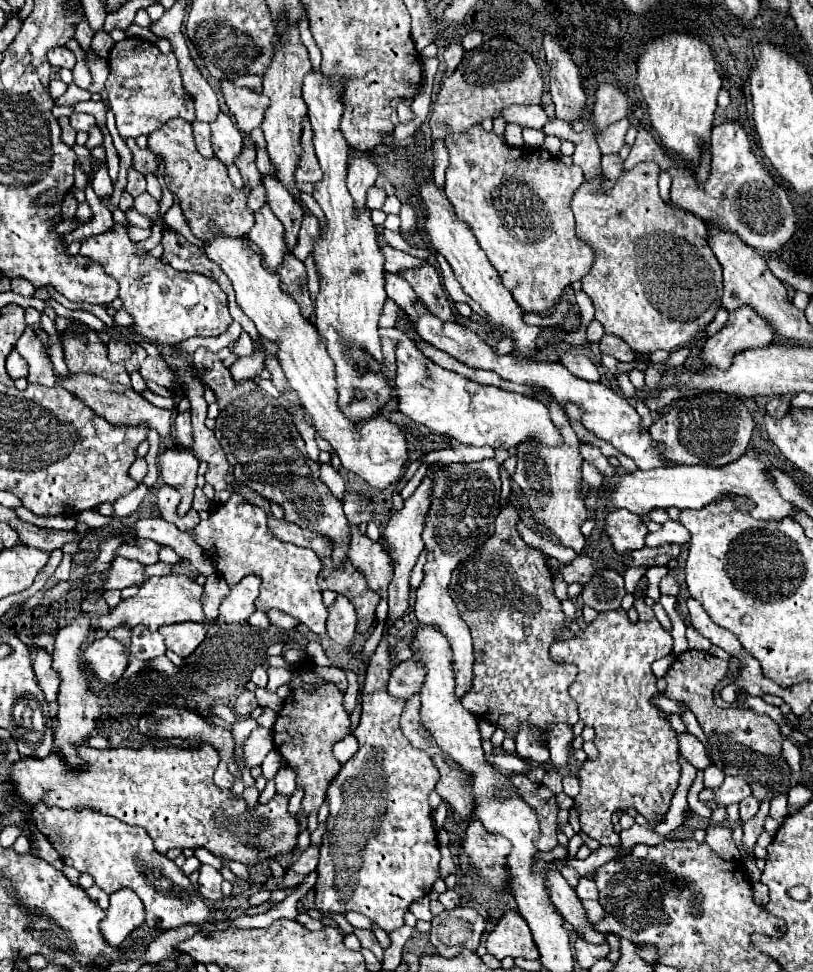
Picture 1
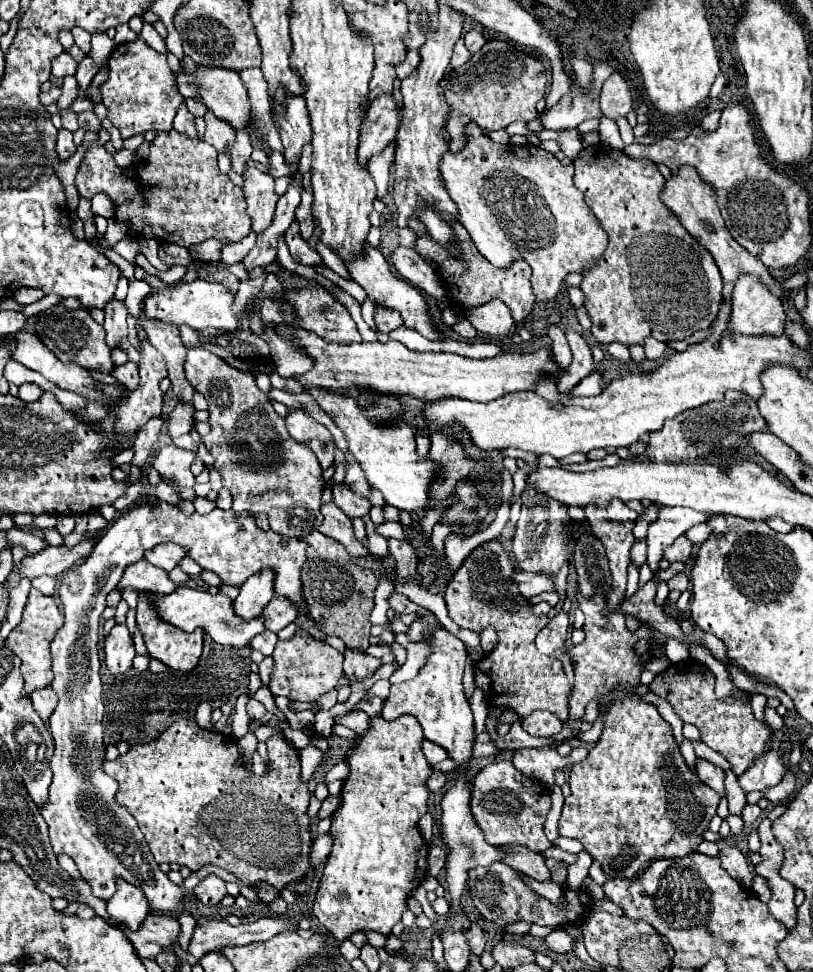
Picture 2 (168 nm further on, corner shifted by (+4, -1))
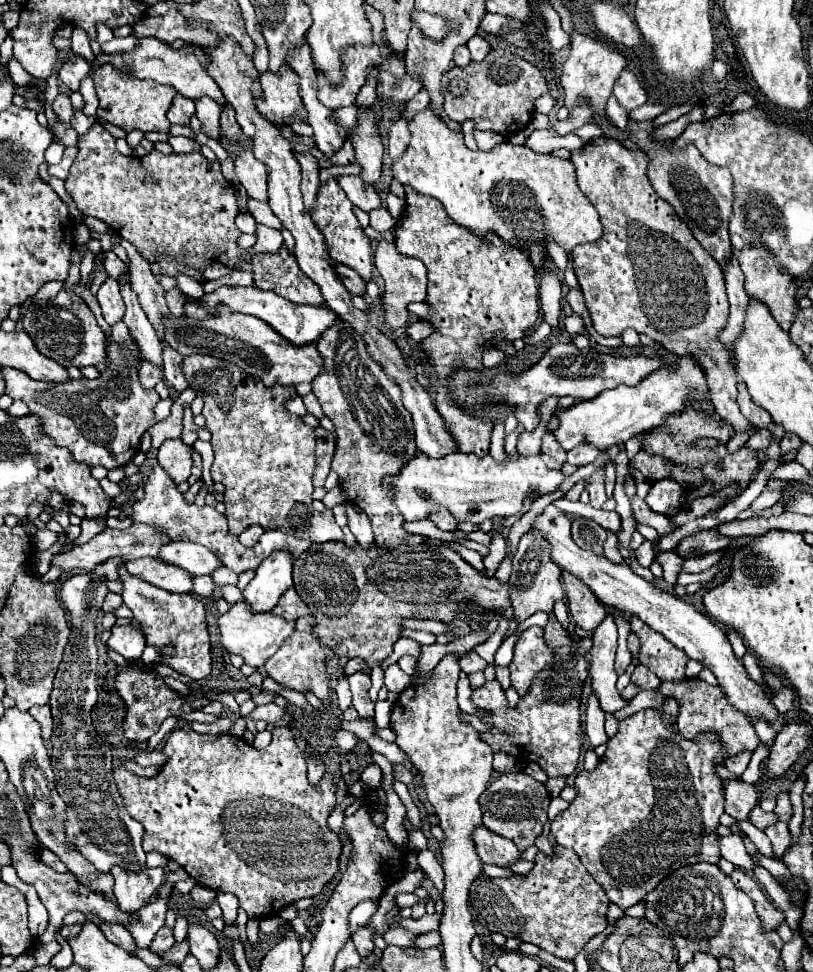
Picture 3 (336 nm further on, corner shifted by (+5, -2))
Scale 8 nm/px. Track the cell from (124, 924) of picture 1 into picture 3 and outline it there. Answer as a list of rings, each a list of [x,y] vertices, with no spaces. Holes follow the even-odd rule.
[[[113,866],[111,874],[115,876],[115,898],[121,910],[135,912],[145,902],[157,894],[159,886],[165,882],[163,868],[143,868],[139,872],[125,870],[121,866]]]

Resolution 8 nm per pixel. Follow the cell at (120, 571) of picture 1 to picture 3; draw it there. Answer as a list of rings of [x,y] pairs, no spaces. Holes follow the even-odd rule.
[[[139,558],[125,562],[127,570],[159,588],[165,588],[169,592],[191,592],[193,590],[193,576],[187,570],[181,570],[173,564],[167,564],[159,558]]]

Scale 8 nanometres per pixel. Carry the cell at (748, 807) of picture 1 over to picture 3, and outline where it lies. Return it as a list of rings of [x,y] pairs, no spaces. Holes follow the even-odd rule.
[[[759,804],[753,808],[753,812],[751,812],[751,822],[759,828],[759,830],[765,830],[767,826],[771,826],[771,824],[777,824],[779,822],[779,818],[777,818],[777,814],[775,812],[765,812]]]

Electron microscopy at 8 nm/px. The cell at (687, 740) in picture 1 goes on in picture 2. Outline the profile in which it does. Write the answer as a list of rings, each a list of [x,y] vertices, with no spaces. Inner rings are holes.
[[[696,759],[696,773],[702,783],[712,787],[720,795],[726,795],[724,793],[724,771],[718,769],[714,763],[710,763],[706,759]]]

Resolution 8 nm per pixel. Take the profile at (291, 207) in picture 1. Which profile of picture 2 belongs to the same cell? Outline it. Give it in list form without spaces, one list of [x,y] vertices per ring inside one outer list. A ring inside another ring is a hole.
[[[292,223],[286,231],[284,231],[284,241],[290,249],[290,255],[296,263],[302,263],[302,265],[316,265],[320,263],[320,255],[308,247],[308,243],[304,239],[300,239],[298,235],[298,223]]]

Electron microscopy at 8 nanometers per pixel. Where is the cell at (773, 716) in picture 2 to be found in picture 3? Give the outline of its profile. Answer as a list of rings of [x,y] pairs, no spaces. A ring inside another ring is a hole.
[[[729,628],[725,630],[725,634],[727,634],[727,638],[729,638],[729,642],[731,642],[731,646],[733,646],[733,652],[735,652],[735,656],[737,656],[737,658],[743,658],[743,654],[747,652],[747,648],[745,648],[745,644],[743,644],[743,640],[741,640],[741,638],[737,638],[737,634],[733,634],[733,632],[729,632]]]

